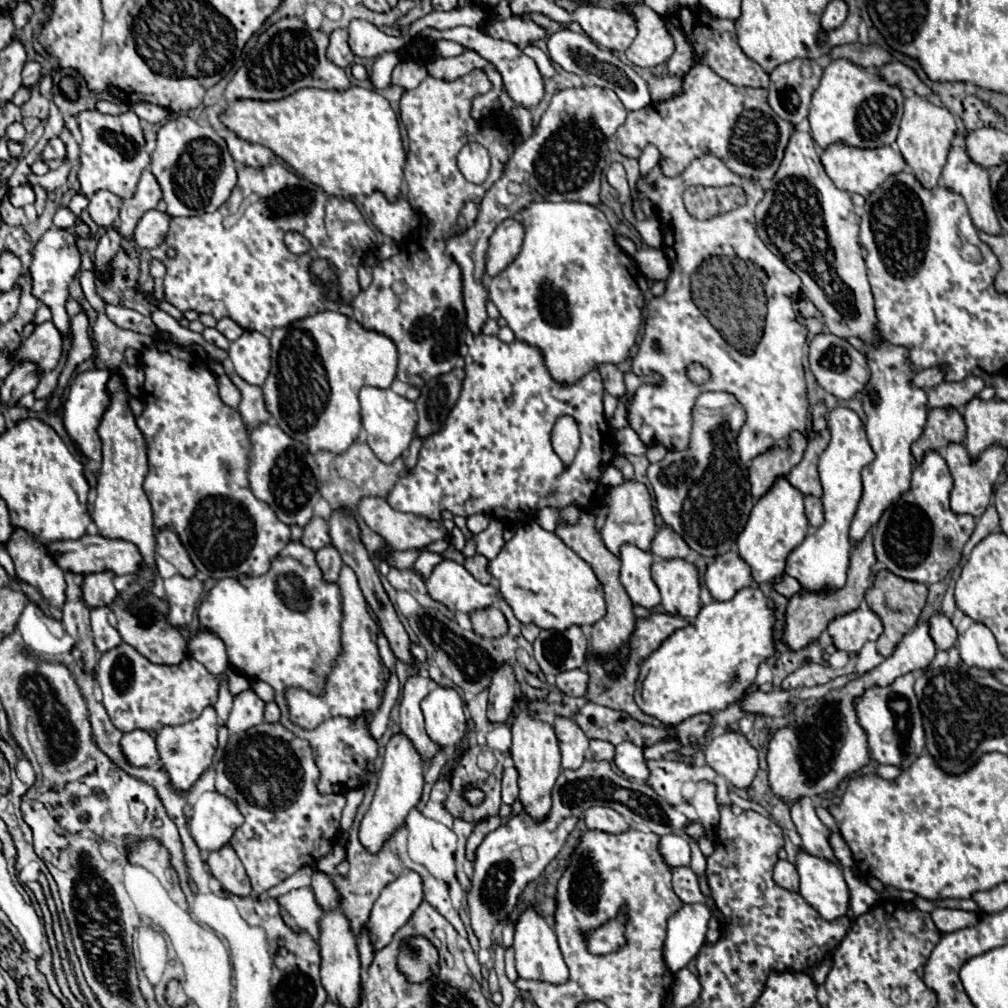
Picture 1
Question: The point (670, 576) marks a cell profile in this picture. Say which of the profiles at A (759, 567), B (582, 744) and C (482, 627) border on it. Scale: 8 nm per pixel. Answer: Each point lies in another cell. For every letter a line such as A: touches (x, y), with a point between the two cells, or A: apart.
A: apart
B: apart
C: apart

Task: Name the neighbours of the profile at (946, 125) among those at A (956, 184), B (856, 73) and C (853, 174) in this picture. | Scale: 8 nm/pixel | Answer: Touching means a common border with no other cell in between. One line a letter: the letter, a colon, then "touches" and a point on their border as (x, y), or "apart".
A: touches (945, 161)
B: touches (900, 121)
C: touches (902, 155)

